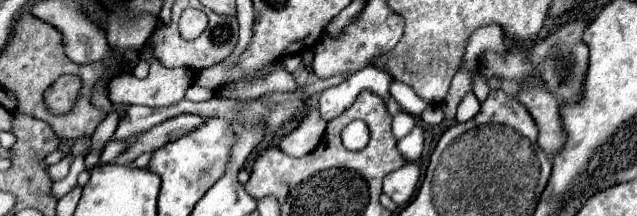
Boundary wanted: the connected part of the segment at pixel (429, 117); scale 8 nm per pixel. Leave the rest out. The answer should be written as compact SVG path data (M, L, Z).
M428 104L428 108L420 114L420 120L424 124L440 124L444 120L444 114L442 114L440 104Z

